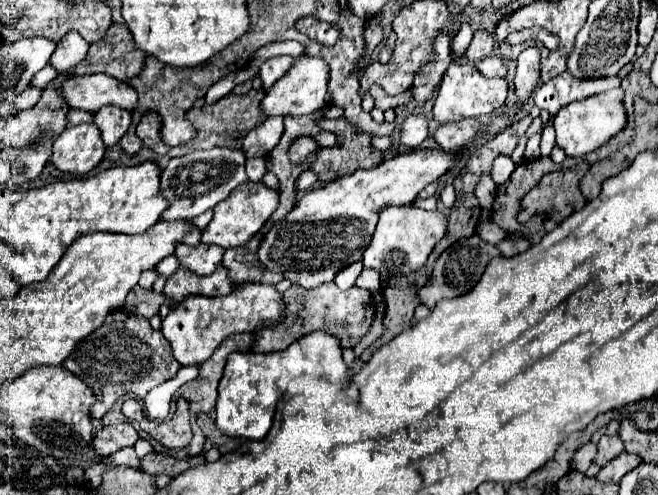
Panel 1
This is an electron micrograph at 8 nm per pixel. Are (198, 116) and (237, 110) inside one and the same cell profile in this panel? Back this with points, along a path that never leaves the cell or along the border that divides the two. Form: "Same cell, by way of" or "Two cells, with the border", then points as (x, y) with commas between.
Same cell, by way of (228, 118)

